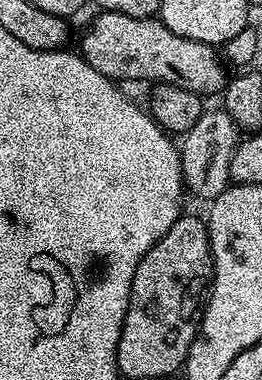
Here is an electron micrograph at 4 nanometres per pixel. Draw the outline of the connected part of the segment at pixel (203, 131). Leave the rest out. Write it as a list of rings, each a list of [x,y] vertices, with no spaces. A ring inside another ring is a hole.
[[[223,109],[218,111],[206,110],[191,131],[184,134],[183,143],[180,144],[181,170],[183,171],[185,188],[211,203],[223,193],[230,185],[230,165],[234,152],[241,141],[241,133],[237,124],[231,119],[229,113]]]

